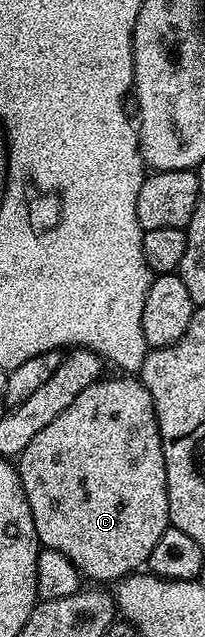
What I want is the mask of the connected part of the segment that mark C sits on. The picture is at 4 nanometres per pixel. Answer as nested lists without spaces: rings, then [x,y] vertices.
[[[117,374],[114,380],[102,378],[91,386],[87,386],[87,390],[83,390],[83,394],[79,394],[79,398],[75,398],[75,402],[71,402],[71,406],[67,406],[67,410],[63,410],[63,414],[59,414],[59,418],[55,418],[55,422],[50,422],[43,430],[39,430],[39,434],[35,434],[35,438],[31,438],[30,444],[21,452],[16,469],[21,476],[23,490],[27,494],[27,502],[31,506],[31,518],[35,522],[40,547],[66,556],[77,567],[78,573],[82,577],[90,576],[93,580],[117,582],[136,573],[140,569],[137,567],[140,564],[142,567],[148,561],[155,542],[159,542],[159,538],[163,538],[163,534],[171,526],[169,503],[167,502],[167,466],[157,425],[155,406],[145,385],[132,375]]]

